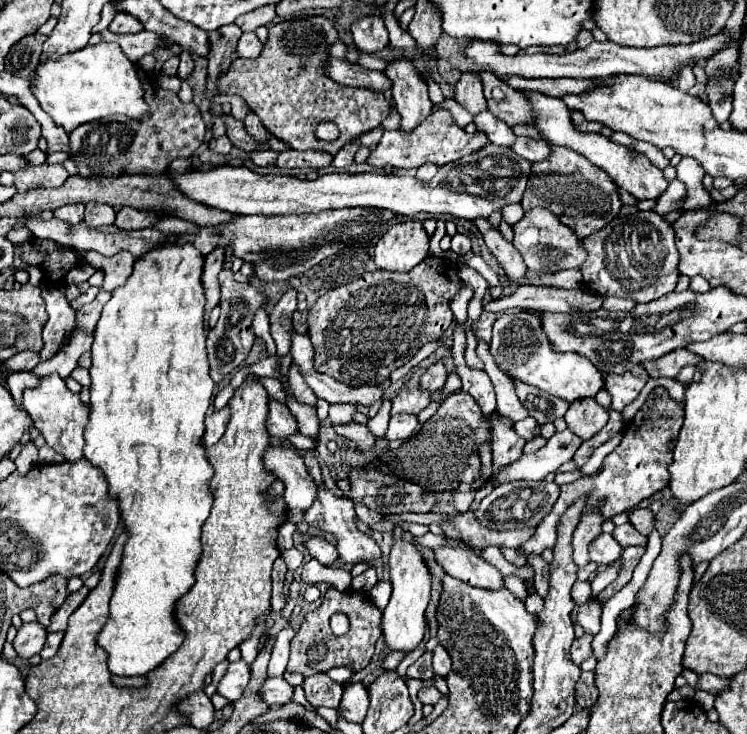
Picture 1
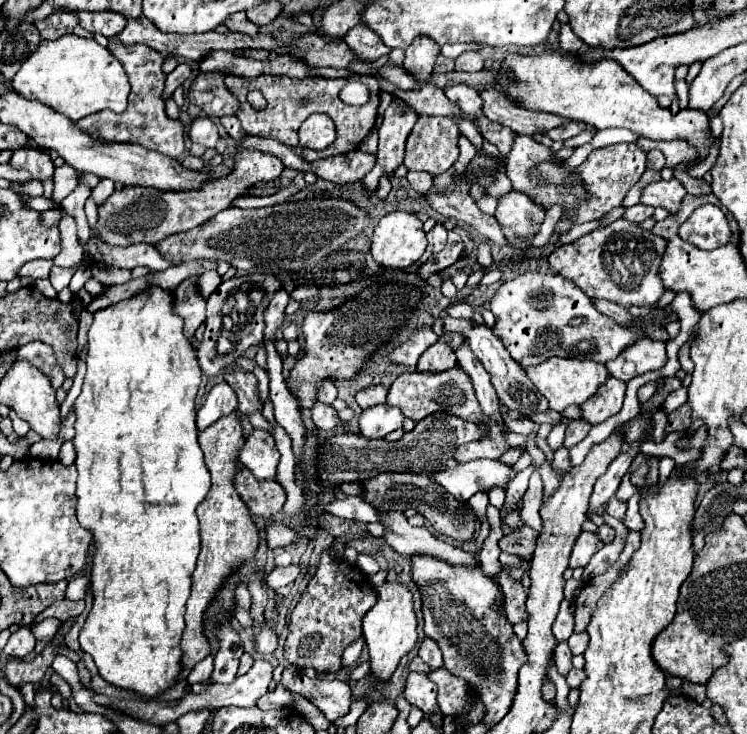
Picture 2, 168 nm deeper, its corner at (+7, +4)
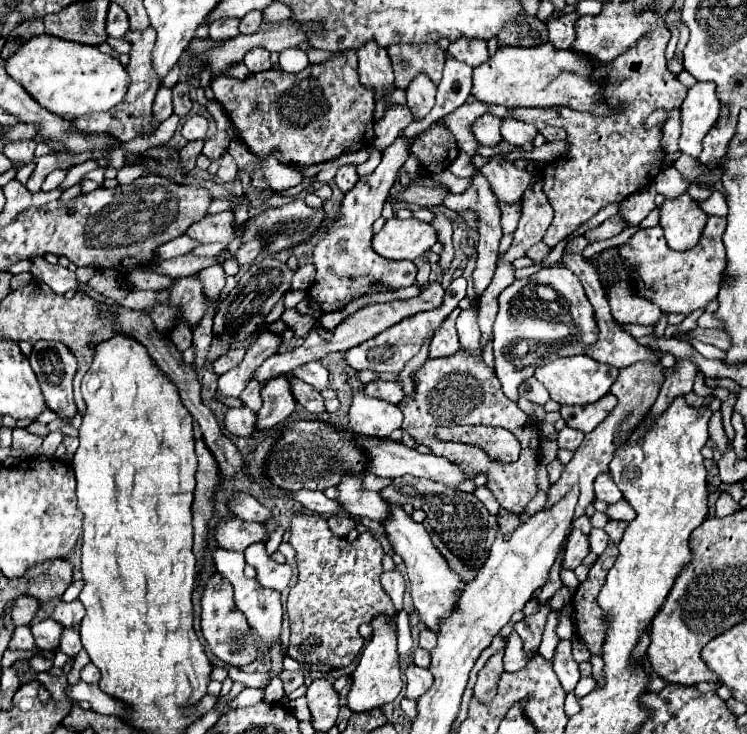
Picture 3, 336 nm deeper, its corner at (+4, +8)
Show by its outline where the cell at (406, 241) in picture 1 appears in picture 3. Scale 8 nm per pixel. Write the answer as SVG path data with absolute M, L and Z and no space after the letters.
M392 217L374 235L374 251L386 259L416 259L438 241L430 223Z

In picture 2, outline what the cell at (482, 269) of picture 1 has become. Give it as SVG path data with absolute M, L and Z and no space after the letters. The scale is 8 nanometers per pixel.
M437 223L431 231L431 237L433 237L433 252L439 252L445 247L445 241L447 241L447 229Z

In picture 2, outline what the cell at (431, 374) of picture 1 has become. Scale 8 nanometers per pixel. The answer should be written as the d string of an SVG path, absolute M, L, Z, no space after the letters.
M437 341L435 345L431 345L419 359L417 363L417 371L421 373L441 373L445 369L451 369L453 365L457 365L457 357L453 353L453 349L443 343Z

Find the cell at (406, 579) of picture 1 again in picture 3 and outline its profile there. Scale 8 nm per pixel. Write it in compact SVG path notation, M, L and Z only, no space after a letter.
M376 617L376 621L372 621L370 625L374 627L374 635L368 647L362 651L356 671L352 673L352 687L346 697L346 705L354 713L368 713L376 707L386 705L394 701L402 689L398 651L396 651L396 631L392 629L392 621L388 621L388 617Z

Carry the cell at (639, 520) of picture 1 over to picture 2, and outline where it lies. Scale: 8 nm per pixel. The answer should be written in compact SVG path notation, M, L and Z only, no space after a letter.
M611 497L611 499L609 499L609 503L607 503L607 513L609 513L609 515L613 515L615 519L623 521L623 517L625 517L625 513L627 513L627 503L619 501L617 497Z

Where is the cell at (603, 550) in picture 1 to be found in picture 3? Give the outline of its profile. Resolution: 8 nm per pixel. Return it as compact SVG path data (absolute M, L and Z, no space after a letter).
M572 529L572 533L568 535L568 543L564 547L564 569L576 569L588 553L588 535L584 535L578 529Z

